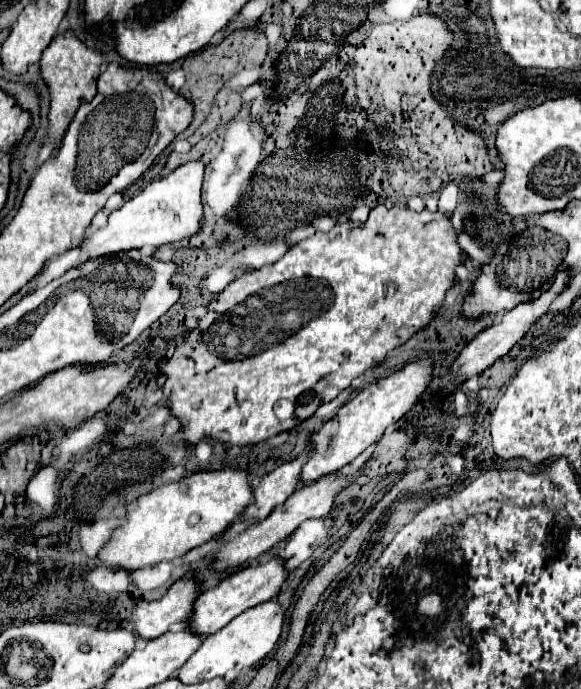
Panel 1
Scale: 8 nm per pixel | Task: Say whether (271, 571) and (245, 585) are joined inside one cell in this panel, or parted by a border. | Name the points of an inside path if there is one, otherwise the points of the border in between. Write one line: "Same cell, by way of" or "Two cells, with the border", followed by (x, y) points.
Same cell, by way of (258, 580)

